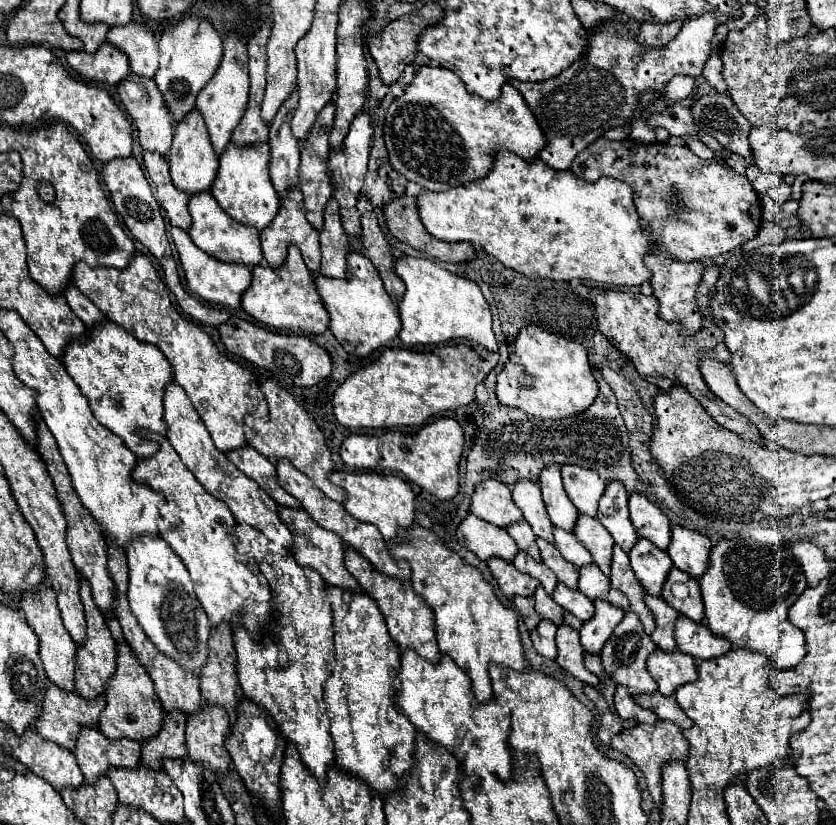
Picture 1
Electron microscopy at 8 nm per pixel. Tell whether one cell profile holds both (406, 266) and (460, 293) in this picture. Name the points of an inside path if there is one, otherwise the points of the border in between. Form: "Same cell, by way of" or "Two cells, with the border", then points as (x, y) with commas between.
Same cell, by way of (413, 273)

